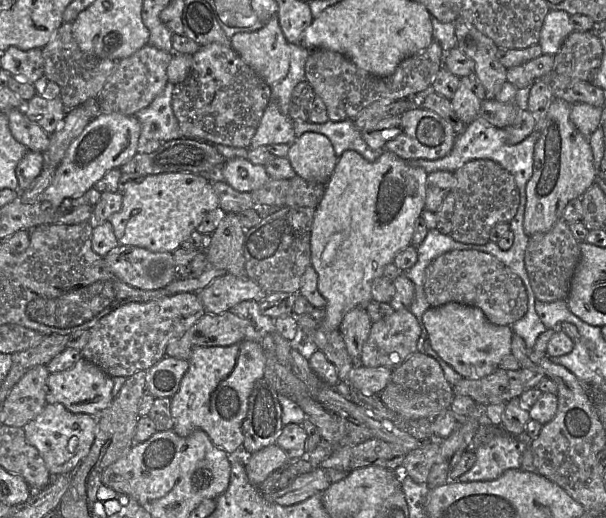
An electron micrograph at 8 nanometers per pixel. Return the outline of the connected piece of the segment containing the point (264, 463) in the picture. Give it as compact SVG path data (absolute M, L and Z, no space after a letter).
M276 443L271 444L252 454L247 454L245 470L249 482L259 486L270 474L281 470L292 459Z

